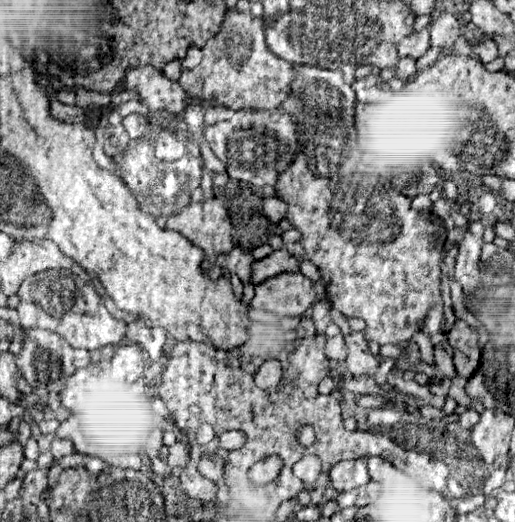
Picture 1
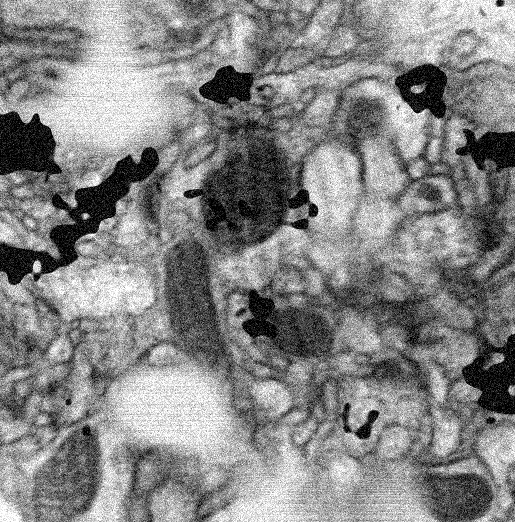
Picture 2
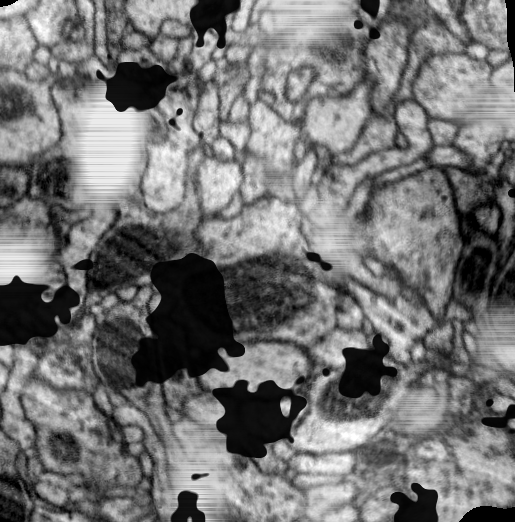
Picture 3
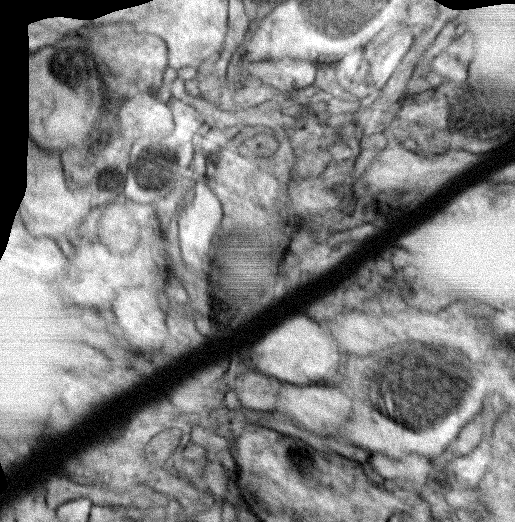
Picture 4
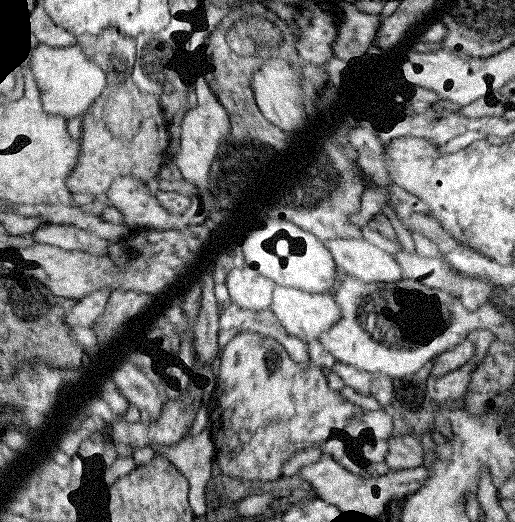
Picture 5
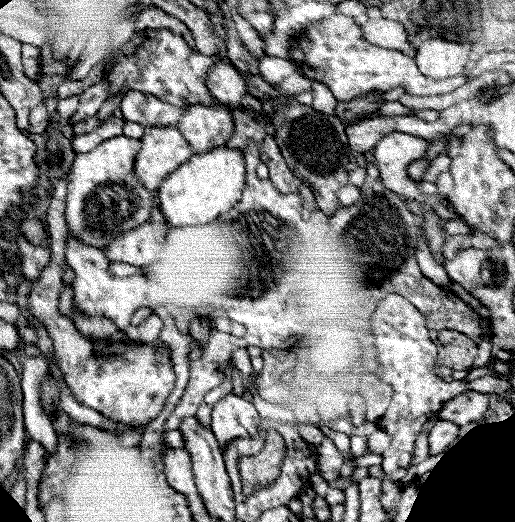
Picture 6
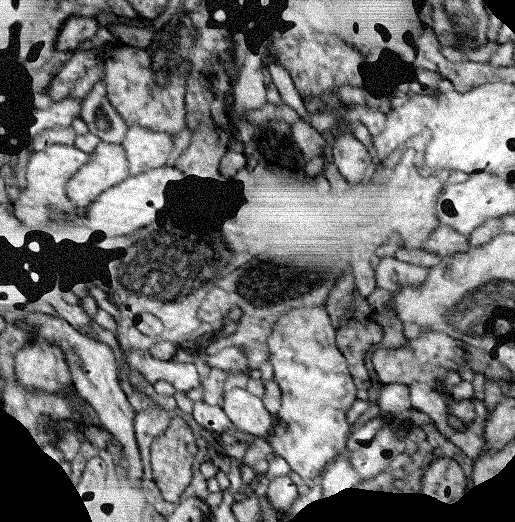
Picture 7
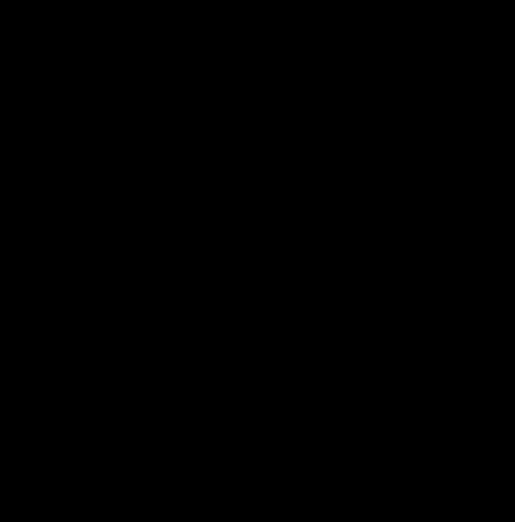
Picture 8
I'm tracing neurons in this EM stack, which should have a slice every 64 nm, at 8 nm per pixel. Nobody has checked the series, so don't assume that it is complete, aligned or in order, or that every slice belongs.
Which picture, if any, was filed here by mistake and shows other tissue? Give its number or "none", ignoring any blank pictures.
1

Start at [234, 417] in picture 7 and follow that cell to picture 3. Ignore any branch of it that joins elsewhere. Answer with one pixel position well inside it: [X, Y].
[239, 133]

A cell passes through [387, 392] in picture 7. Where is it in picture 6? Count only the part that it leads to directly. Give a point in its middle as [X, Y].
[405, 362]

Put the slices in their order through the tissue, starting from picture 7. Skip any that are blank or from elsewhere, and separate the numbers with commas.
7, 2, 6, 3, 5, 4

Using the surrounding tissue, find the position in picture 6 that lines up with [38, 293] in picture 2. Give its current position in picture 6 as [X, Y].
[428, 426]

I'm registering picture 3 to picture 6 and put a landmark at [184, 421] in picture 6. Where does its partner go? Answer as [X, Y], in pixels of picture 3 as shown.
[389, 152]

